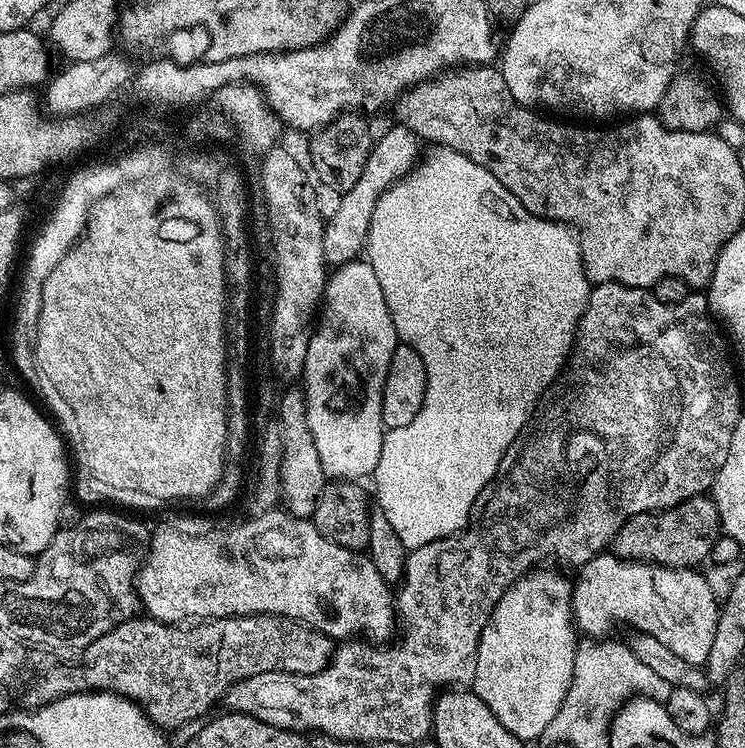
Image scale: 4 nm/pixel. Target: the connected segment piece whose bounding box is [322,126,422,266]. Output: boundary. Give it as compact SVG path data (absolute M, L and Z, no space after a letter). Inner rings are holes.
M395 126L384 137L377 139L372 145L370 158L366 158L366 166L362 170L362 178L354 182L348 192L339 197L336 209L327 213L324 222L324 237L322 250L324 262L328 266L339 266L357 259L365 251L370 230L370 218L374 214L374 206L385 190L403 180L416 167L422 156L422 141L409 128ZM421 147L421 148L420 148Z

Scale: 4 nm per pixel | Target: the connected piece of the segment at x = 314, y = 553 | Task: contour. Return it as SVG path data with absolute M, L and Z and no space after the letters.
M273 510L261 516L248 516L241 524L211 524L204 516L168 516L155 529L150 532L150 539L146 545L146 555L140 561L140 567L136 573L134 587L138 597L138 604L144 608L149 617L163 624L173 626L183 625L185 622L207 622L210 620L221 620L227 616L284 616L288 620L299 620L310 628L316 628L331 636L333 641L344 642L349 638L356 638L361 632L361 637L372 642L388 642L398 628L398 617L396 614L396 602L393 589L374 570L374 562L363 551L355 548L343 548L330 538L326 538L316 529L311 519L294 516L287 510Z

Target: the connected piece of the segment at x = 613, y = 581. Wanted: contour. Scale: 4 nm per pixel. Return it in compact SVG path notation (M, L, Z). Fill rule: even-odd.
M610 552L588 560L579 572L573 581L572 612L583 635L604 638L616 624L633 625L635 631L657 638L686 662L696 667L707 663L720 617L720 602L702 572L626 561Z

